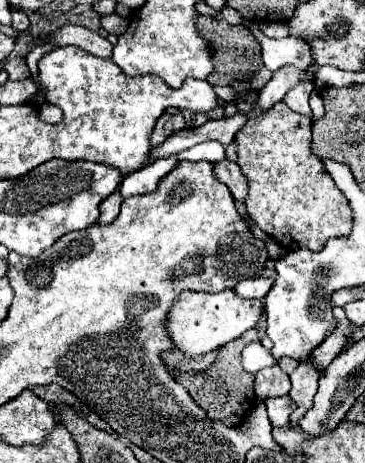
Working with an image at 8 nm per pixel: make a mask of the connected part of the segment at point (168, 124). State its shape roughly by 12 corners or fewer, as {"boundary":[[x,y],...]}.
{"boundary":[[165,112],[155,124],[151,146],[185,128],[181,112]]}

